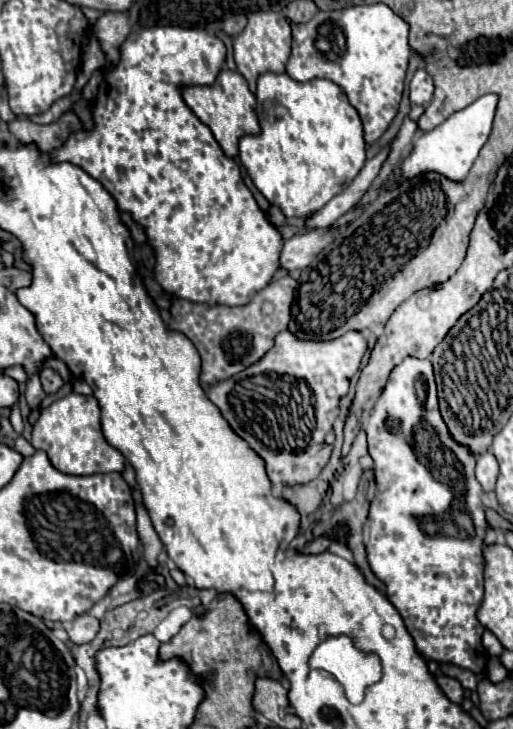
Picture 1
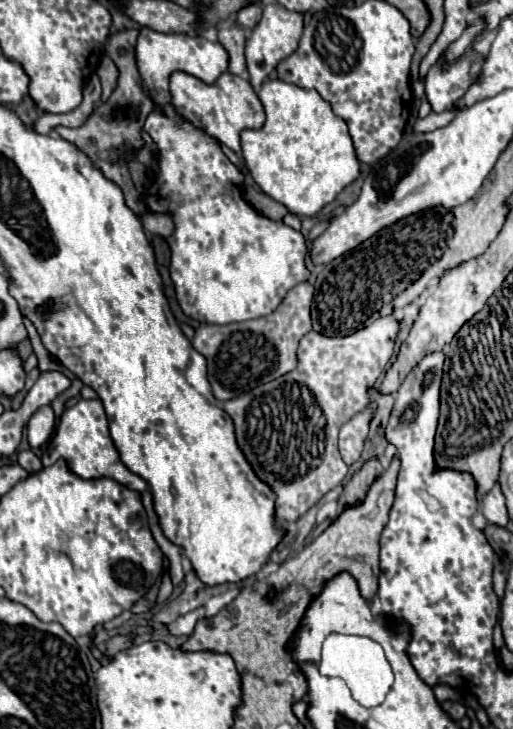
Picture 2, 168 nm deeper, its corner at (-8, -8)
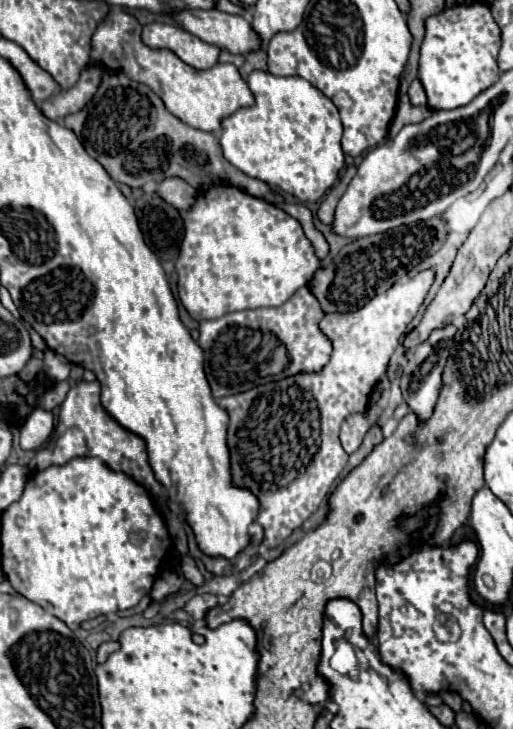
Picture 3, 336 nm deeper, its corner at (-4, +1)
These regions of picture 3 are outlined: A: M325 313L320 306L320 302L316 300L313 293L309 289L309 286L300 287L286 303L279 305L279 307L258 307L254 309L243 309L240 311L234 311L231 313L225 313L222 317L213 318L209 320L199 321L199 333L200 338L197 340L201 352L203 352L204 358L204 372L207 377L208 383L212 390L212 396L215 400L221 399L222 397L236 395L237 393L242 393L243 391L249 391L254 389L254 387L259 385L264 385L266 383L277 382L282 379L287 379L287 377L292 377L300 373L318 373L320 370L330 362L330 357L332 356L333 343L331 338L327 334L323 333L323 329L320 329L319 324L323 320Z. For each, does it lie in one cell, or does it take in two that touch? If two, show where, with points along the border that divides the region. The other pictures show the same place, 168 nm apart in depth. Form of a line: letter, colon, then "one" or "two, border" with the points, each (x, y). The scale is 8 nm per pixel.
A: one

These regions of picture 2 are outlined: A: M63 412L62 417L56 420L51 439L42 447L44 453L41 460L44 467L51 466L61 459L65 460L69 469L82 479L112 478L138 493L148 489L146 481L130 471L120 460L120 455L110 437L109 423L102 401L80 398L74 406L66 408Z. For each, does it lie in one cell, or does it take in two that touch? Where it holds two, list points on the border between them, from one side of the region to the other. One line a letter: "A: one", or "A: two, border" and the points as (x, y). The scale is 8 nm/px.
A: one

